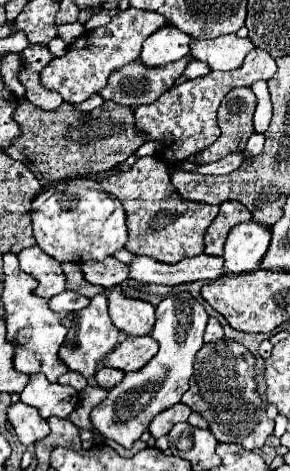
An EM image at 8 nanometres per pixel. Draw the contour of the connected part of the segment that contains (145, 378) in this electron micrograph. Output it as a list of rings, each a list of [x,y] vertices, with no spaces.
[[[185,291],[163,297],[163,301],[155,309],[155,317],[157,321],[151,337],[159,343],[159,353],[143,369],[125,373],[123,381],[109,391],[107,399],[91,411],[91,423],[95,425],[95,429],[103,437],[117,441],[125,449],[129,449],[133,441],[137,441],[147,431],[155,415],[159,415],[167,407],[177,405],[181,401],[181,395],[189,389],[193,359],[203,347],[203,331],[209,319],[203,305]]]

